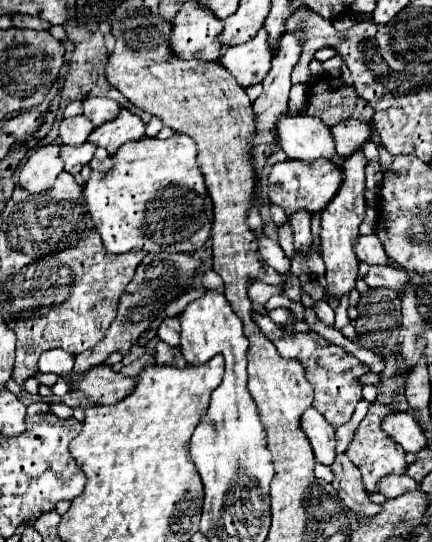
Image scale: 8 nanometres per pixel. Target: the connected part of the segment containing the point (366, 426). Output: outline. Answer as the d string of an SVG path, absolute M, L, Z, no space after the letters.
M372 403L370 409L368 409L368 415L362 419L356 435L354 435L354 441L350 443L346 455L348 459L360 469L362 473L362 479L364 479L364 485L366 485L366 491L368 493L378 493L378 483L380 479L384 479L386 475L404 475L408 463L404 459L404 451L402 447L398 447L398 443L394 443L394 439L390 439L384 431L382 431L382 419L386 419L386 415L394 413L396 409L392 409L390 405L384 405L384 403Z

